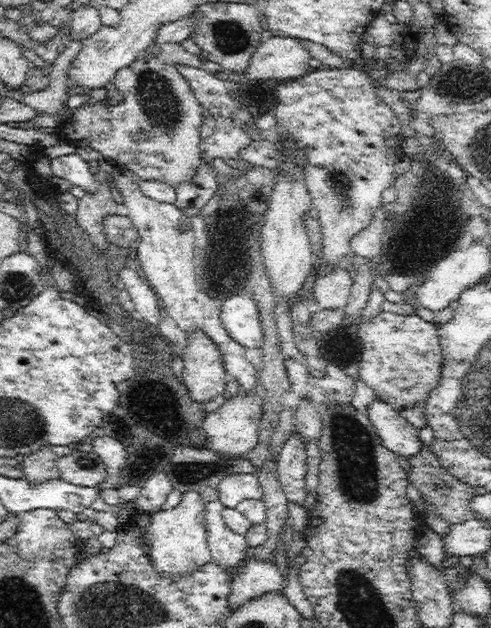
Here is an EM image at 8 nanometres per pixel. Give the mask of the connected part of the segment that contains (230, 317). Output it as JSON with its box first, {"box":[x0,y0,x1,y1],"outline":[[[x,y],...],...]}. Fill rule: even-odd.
{"box":[220,291,263,348],"outline":[[[247,291],[230,296],[224,301],[220,315],[222,326],[234,341],[245,348],[260,348],[263,330],[256,302]]]}

